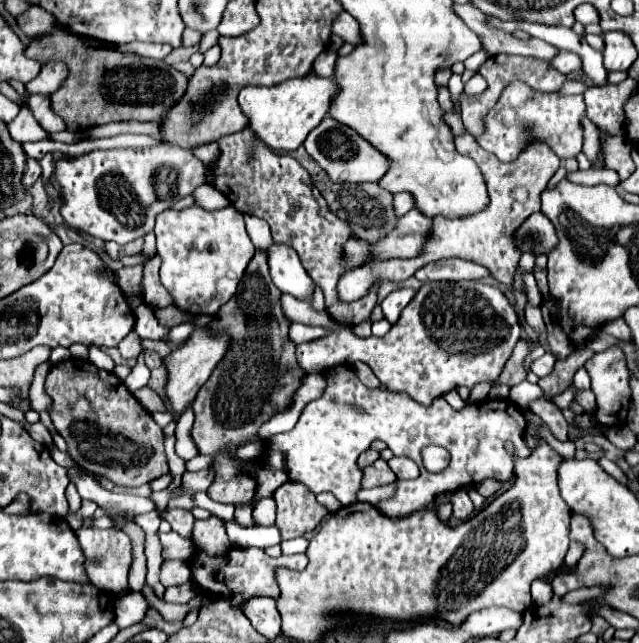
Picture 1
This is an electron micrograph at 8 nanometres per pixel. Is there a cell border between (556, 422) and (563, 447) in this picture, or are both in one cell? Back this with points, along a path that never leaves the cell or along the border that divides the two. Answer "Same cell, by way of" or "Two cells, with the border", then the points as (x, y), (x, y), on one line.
Two cells, with the border (541, 422), (544, 422), (550, 428), (550, 431), (554, 434), (554, 437), (556, 437), (556, 439), (559, 439), (560, 441), (568, 440)

